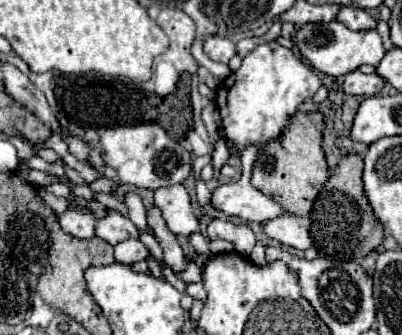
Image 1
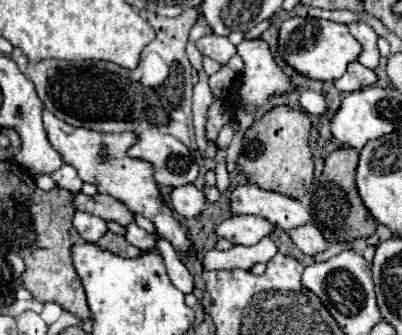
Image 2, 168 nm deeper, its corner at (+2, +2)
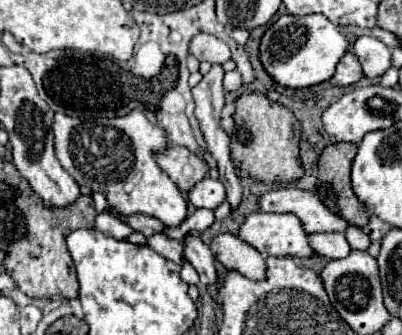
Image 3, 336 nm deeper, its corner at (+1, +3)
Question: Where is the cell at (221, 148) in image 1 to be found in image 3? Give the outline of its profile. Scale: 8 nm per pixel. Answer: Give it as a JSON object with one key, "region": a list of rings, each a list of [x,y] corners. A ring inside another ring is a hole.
{"region":[[[203,178],[201,182],[197,182],[193,186],[193,190],[189,192],[189,202],[195,208],[209,208],[215,210],[223,200],[227,198],[225,194],[225,186],[221,180],[213,180],[213,178]]]}

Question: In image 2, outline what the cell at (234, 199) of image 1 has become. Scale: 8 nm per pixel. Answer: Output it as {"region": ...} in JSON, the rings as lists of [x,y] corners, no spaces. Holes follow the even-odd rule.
{"region":[[[252,183],[232,189],[230,209],[234,215],[256,215],[268,219],[272,225],[278,225],[284,231],[310,221],[310,213],[300,201],[280,193],[264,191]]]}

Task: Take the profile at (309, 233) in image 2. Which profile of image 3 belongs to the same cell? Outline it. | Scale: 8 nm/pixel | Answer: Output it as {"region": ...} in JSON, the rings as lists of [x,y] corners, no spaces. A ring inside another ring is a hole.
{"region":[[[329,232],[329,234],[311,234],[309,236],[311,248],[325,258],[345,258],[351,254],[351,246],[343,232]]]}

